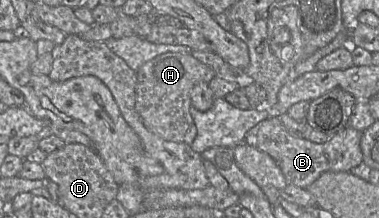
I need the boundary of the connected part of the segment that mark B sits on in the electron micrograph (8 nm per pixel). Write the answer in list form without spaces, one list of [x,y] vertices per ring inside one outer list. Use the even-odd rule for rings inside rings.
[[[271,115],[251,128],[245,141],[248,145],[267,153],[273,158],[288,184],[308,189],[324,172],[351,172],[363,162],[360,148],[362,132],[349,126],[330,137],[322,144],[290,135],[280,123],[277,115]]]

